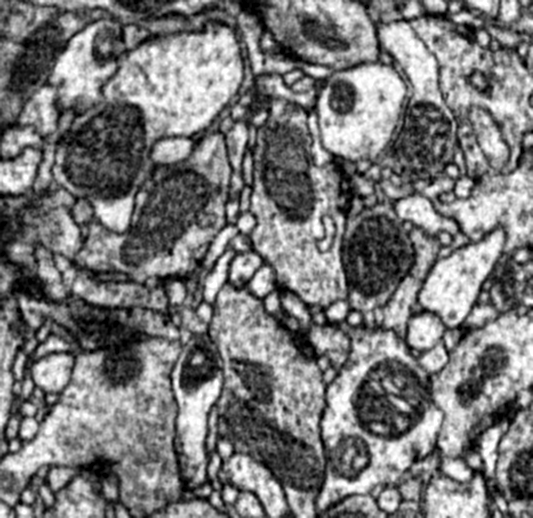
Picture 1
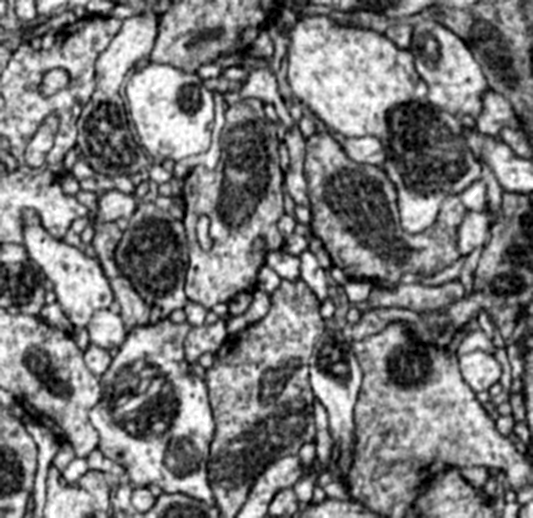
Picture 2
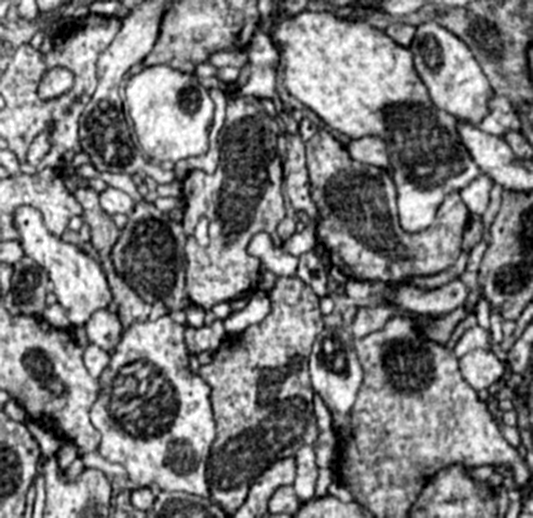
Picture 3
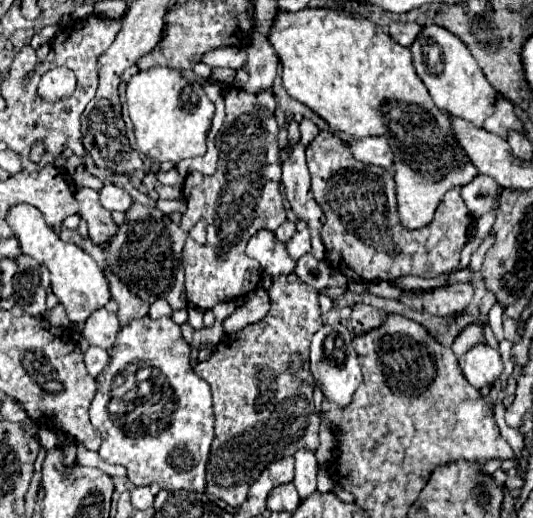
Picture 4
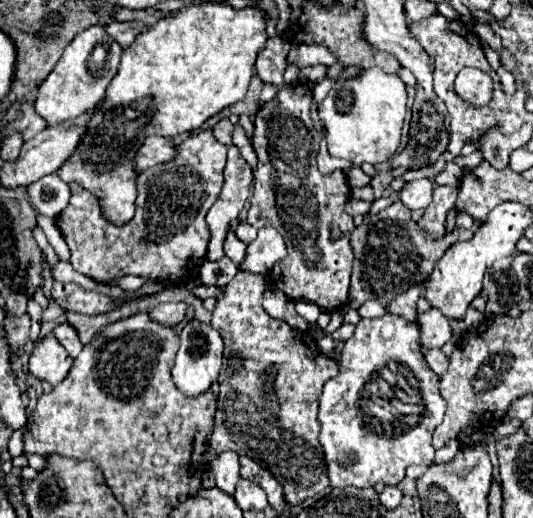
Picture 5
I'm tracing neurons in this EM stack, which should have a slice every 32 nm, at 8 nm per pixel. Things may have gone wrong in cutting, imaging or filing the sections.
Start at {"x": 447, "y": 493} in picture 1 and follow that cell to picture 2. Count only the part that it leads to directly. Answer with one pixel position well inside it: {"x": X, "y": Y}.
{"x": 76, "y": 513}

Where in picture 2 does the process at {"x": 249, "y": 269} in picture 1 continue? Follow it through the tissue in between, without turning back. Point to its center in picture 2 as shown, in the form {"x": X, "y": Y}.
{"x": 288, "y": 266}

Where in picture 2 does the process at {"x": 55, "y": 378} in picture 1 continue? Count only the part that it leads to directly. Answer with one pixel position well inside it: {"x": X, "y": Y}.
{"x": 481, "y": 372}

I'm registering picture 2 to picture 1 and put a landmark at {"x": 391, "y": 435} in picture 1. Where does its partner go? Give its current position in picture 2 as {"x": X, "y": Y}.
{"x": 141, "y": 435}

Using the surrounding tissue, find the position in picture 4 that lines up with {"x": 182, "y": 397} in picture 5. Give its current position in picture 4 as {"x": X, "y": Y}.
{"x": 350, "y": 397}

